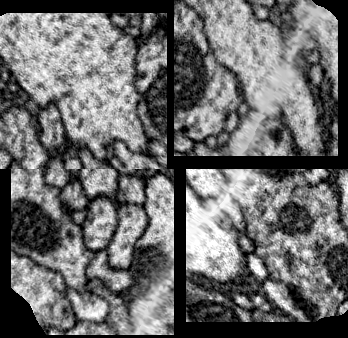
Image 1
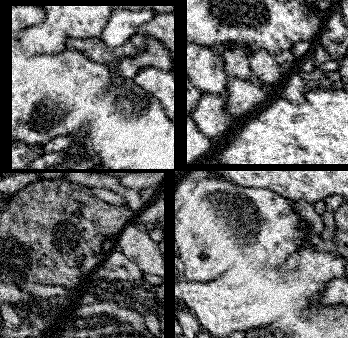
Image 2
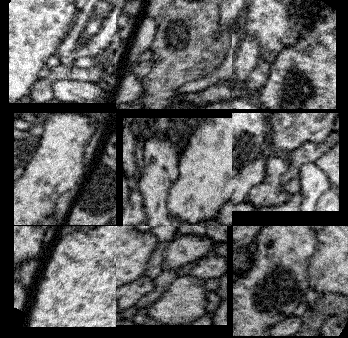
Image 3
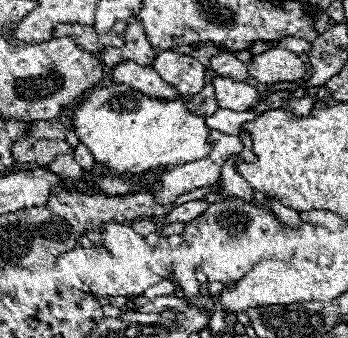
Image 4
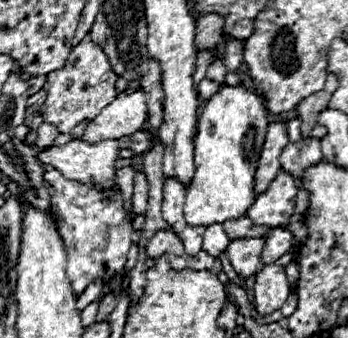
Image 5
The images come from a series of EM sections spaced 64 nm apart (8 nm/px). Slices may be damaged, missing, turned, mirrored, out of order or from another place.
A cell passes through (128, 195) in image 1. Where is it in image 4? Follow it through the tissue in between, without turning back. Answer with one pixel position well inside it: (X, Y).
(204, 103)

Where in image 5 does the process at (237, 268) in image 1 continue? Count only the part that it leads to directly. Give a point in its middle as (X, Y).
(231, 132)

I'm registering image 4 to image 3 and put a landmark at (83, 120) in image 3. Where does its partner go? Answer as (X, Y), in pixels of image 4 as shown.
(216, 293)

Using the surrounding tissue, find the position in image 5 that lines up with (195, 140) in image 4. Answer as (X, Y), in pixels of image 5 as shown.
(201, 205)

